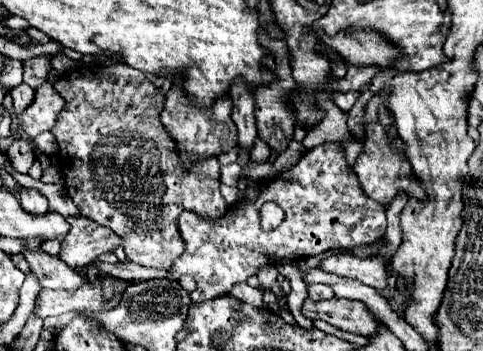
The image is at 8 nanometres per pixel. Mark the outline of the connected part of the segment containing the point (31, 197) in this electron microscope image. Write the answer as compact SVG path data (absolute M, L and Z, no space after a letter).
M22 188L20 194L18 194L18 198L20 198L22 208L26 212L30 212L30 214L44 214L44 212L48 212L48 200L38 190Z

